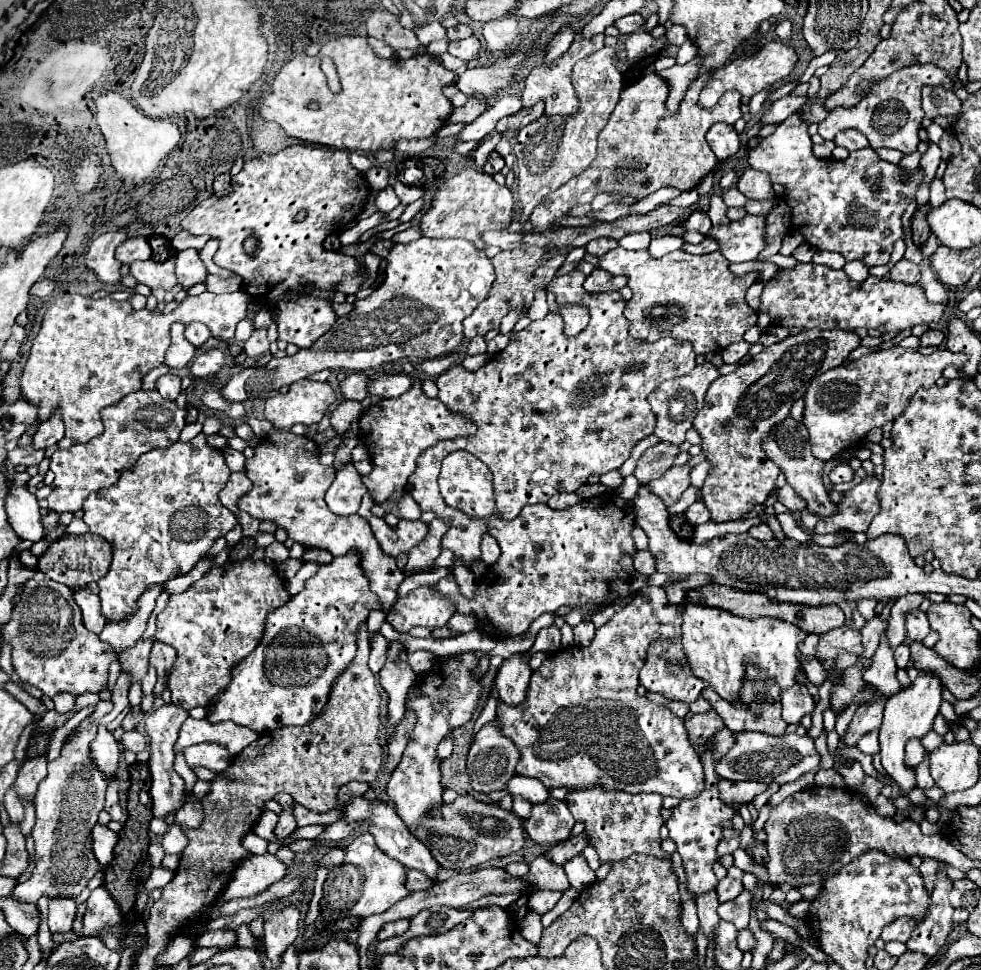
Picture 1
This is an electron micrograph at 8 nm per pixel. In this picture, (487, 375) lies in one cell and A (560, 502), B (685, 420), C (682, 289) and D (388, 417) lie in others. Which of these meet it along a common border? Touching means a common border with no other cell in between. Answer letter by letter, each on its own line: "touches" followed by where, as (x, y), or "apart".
A: touches (559, 492)
B: touches (653, 391)
C: touches (655, 340)
D: touches (447, 438)

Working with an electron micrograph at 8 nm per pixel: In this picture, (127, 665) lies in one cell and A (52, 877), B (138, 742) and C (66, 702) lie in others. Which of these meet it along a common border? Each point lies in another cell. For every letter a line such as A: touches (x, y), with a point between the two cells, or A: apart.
A: touches (127, 677)
B: apart
C: apart

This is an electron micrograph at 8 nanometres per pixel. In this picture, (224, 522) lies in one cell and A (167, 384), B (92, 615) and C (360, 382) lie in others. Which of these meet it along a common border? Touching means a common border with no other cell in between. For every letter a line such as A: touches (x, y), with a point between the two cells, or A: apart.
A: apart
B: touches (101, 607)
C: apart

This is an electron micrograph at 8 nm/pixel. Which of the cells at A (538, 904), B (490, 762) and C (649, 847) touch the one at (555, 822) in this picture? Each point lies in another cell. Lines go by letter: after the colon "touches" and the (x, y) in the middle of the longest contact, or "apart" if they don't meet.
A: apart
B: apart
C: touches (570, 811)

